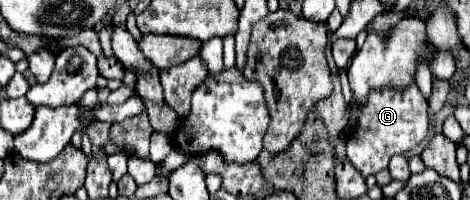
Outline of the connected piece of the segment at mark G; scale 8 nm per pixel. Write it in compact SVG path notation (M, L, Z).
M417 83L409 89L385 87L369 93L369 101L361 105L361 115L357 119L355 135L346 143L346 156L365 177L375 175L387 167L389 159L397 153L407 153L415 149L427 135L429 115L427 99L419 91Z

